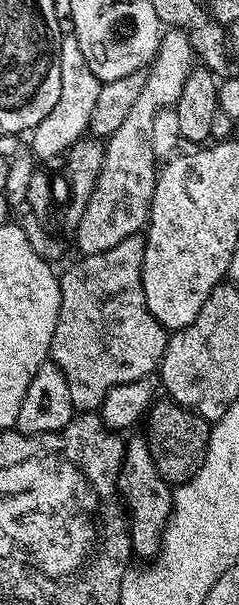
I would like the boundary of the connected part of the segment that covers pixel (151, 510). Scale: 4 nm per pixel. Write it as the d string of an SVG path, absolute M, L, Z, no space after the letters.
M127 439L126 452L123 455L122 472L119 474L117 491L126 499L125 511L128 513L133 555L157 557L158 548L162 544L162 532L174 506L171 485L156 470L156 462L148 450L145 439Z

